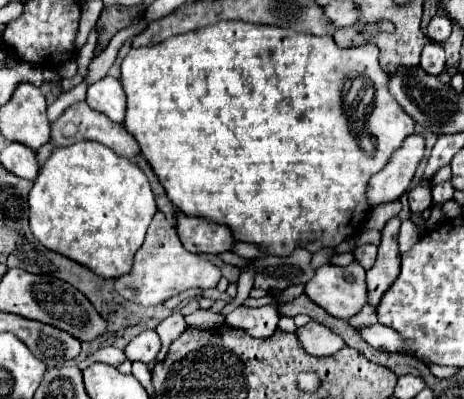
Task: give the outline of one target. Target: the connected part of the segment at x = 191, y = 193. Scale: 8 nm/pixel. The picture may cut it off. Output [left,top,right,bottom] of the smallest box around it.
[122,21,416,255]

